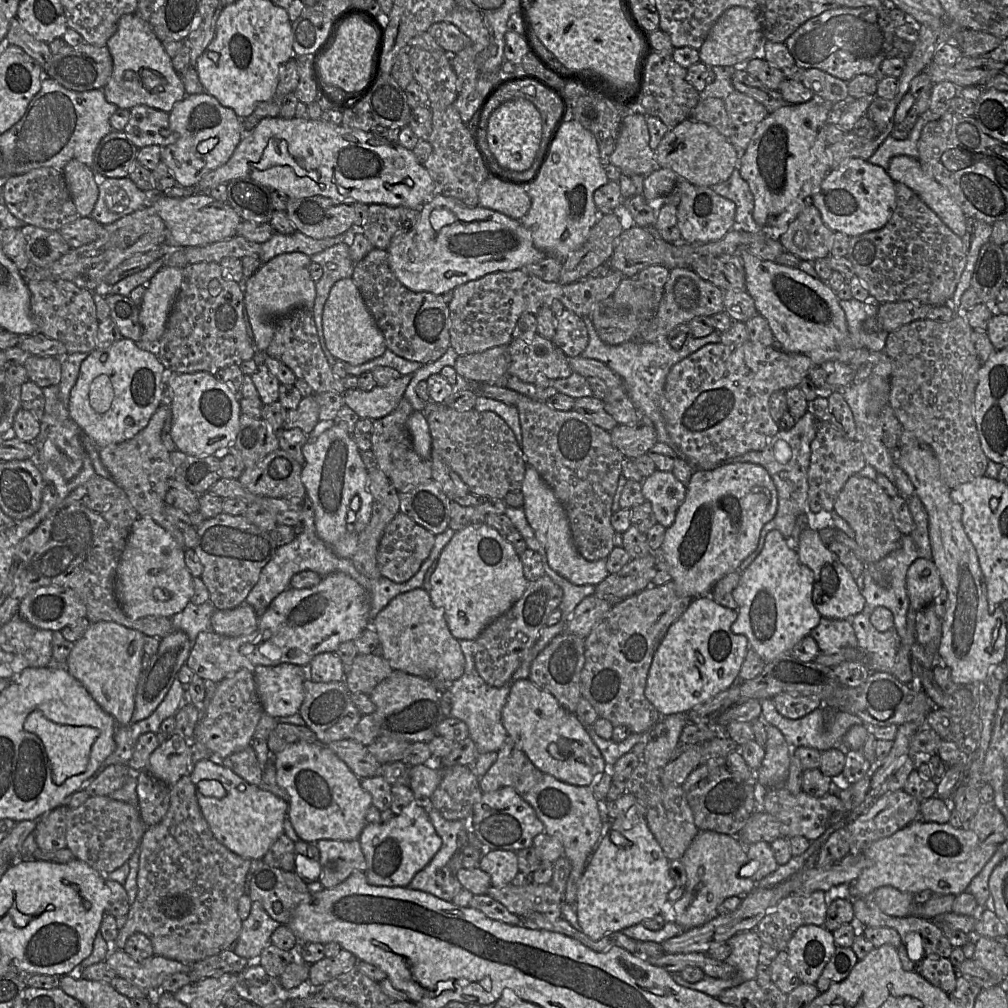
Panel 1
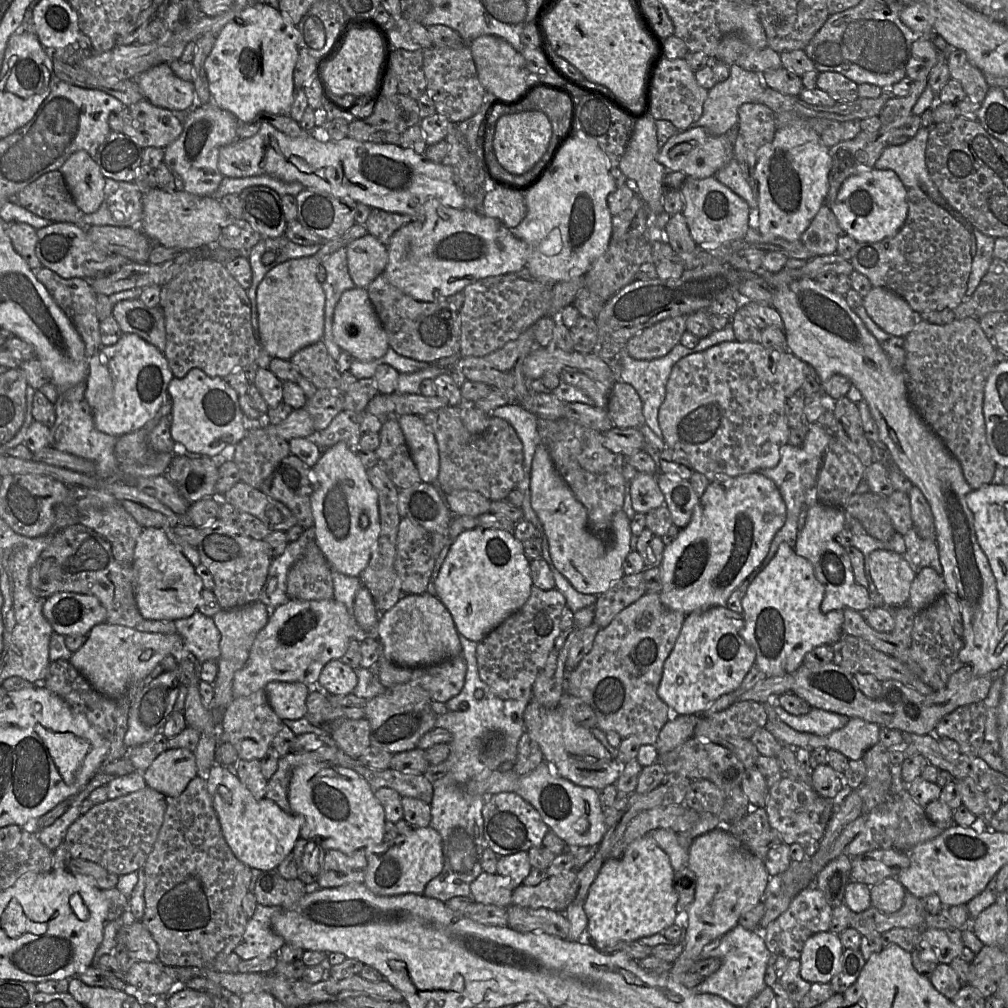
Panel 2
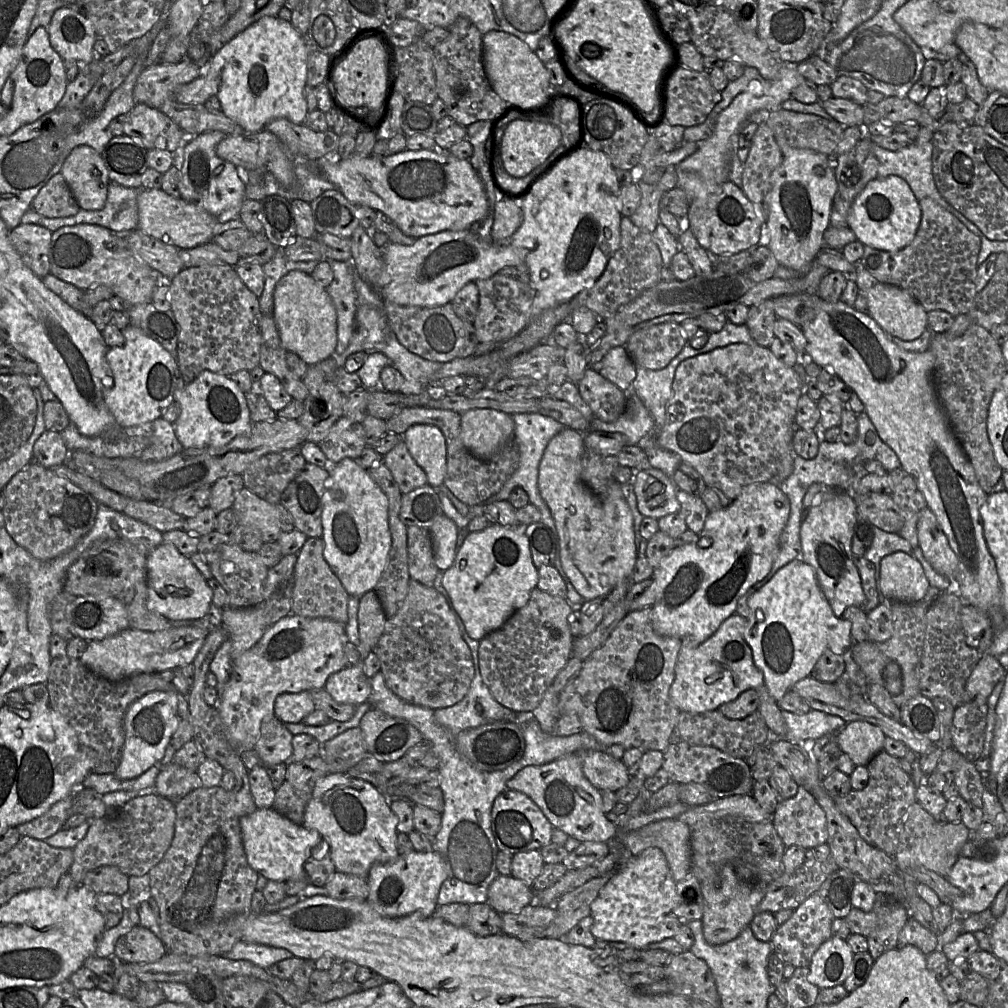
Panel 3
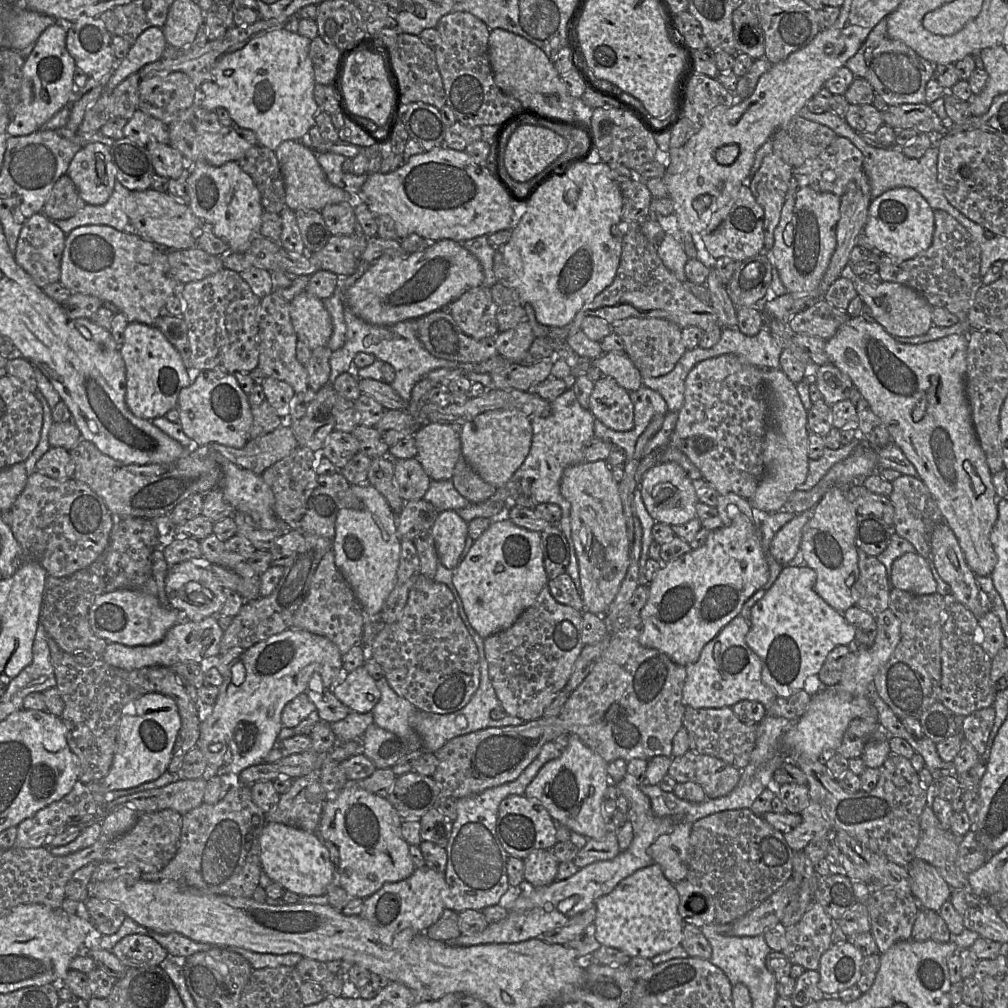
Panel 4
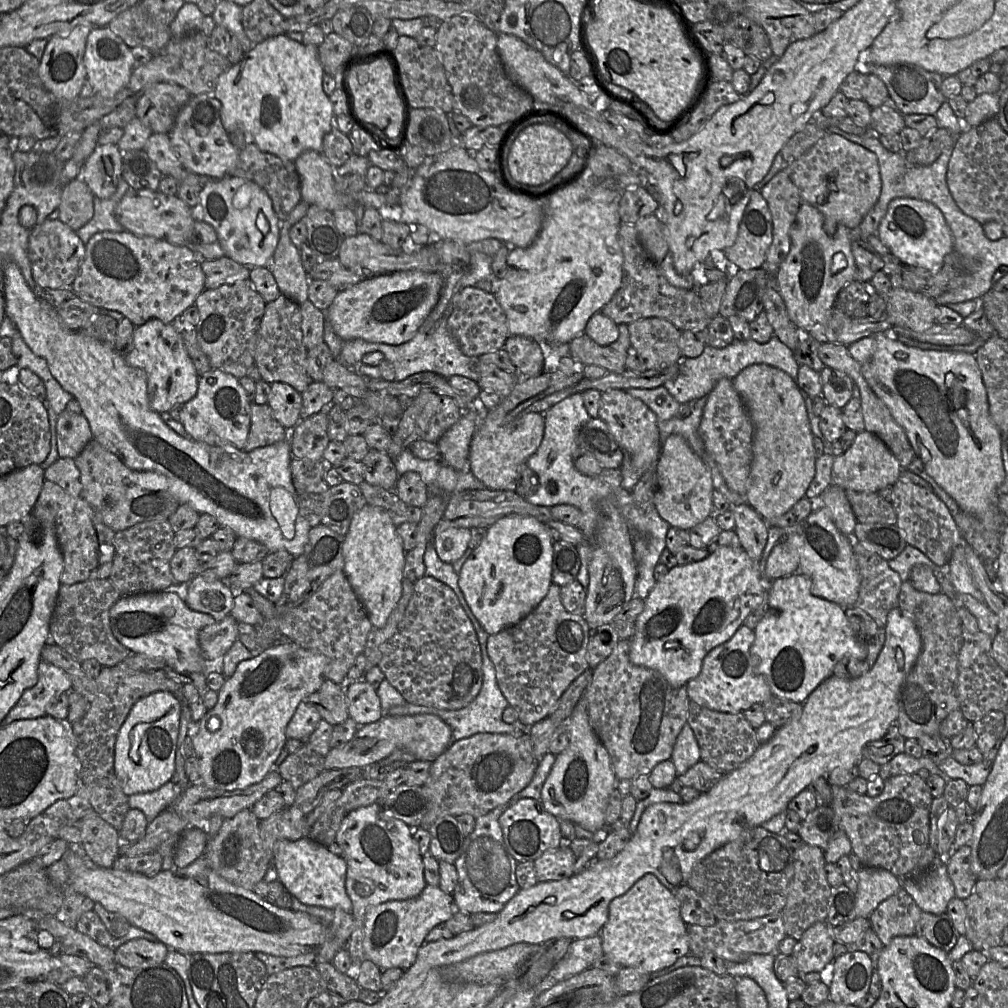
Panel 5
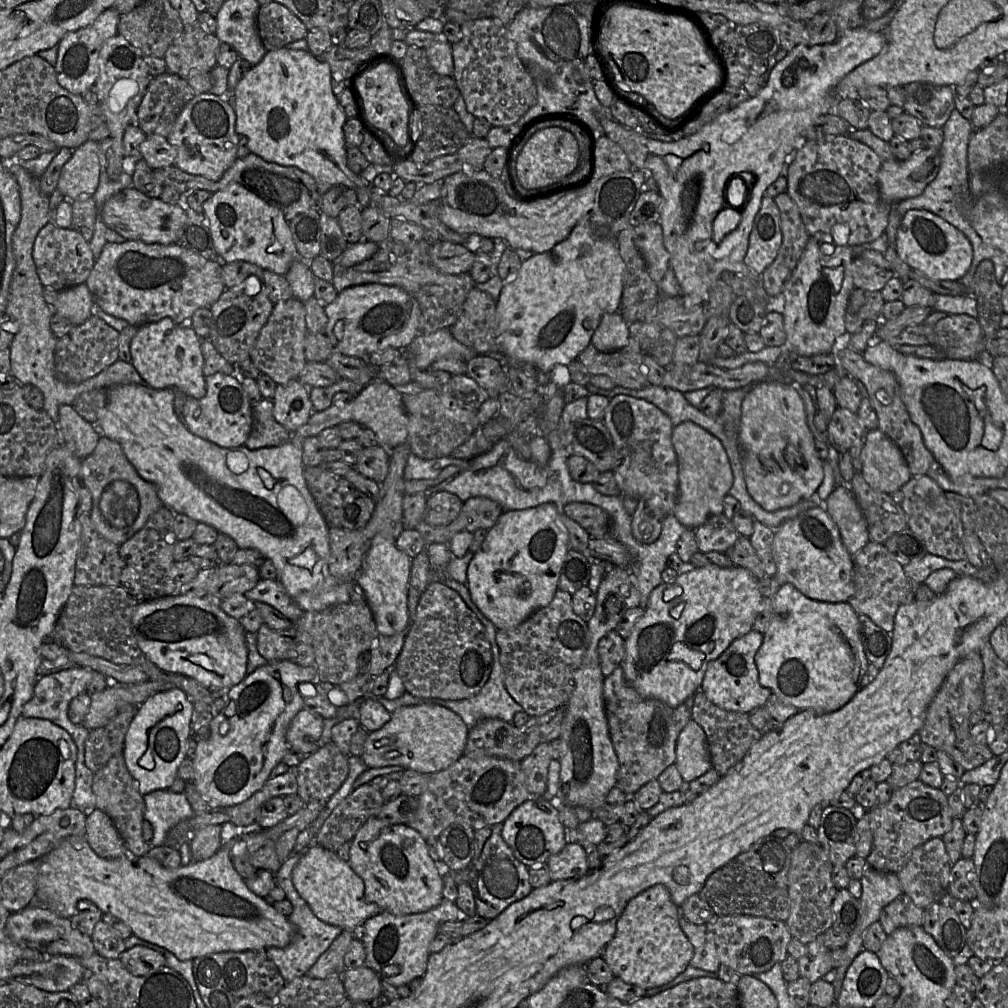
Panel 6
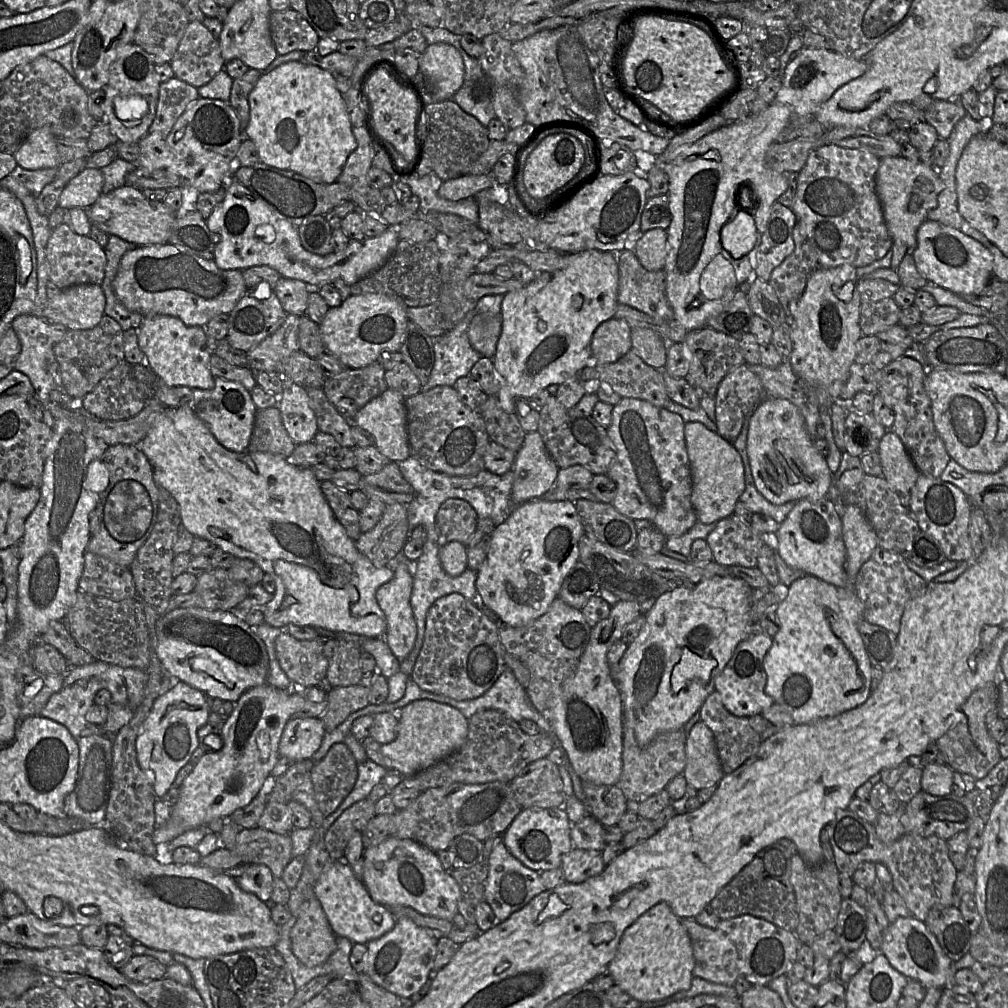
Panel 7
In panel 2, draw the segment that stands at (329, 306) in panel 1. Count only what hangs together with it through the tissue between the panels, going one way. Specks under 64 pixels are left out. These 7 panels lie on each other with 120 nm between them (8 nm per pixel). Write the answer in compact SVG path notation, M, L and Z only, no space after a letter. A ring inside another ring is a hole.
M354 287L341 295L334 310L333 338L342 351L363 362L376 360L388 351L390 346L387 334L366 289Z

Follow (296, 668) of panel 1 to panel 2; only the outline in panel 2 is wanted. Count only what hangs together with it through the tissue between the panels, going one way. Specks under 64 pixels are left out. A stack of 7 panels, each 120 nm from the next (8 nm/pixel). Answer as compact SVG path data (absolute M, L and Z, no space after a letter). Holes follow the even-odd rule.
M269 682L264 689L269 705L281 720L298 720L307 712L307 685L300 682Z

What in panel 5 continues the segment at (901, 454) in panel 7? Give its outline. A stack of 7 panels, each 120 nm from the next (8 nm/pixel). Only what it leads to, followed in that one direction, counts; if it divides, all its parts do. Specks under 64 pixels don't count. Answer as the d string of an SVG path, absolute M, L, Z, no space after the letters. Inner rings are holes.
M862 431L857 433L852 446L842 455L835 457L832 467L832 485L844 490L857 492L878 492L893 486L900 478L902 468L899 461L875 434Z

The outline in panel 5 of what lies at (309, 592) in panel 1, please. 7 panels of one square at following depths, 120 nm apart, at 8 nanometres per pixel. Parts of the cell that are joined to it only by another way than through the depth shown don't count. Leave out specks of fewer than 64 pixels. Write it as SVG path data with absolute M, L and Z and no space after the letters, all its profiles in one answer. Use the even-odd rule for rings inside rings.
M294 641L275 644L254 657L241 661L234 674L226 679L224 686L218 692L218 702L216 706L209 710L206 715L197 724L197 733L193 738L194 754L199 760L200 765L200 783L210 789L234 791L242 790L253 784L260 782L272 770L273 765L278 759L285 743L287 741L286 727L293 717L298 705L304 701L311 693L315 692L325 679L323 675L324 667L328 663L328 658L310 649L301 647Z

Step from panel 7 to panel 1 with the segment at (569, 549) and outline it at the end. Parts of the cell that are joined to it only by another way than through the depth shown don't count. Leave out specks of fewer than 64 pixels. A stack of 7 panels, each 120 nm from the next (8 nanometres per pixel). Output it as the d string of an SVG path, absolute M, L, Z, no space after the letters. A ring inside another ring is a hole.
M480 524L456 531L443 548L430 578L429 595L433 605L444 612L448 628L456 639L476 640L490 623L506 613L522 597L528 582L513 546L492 527Z

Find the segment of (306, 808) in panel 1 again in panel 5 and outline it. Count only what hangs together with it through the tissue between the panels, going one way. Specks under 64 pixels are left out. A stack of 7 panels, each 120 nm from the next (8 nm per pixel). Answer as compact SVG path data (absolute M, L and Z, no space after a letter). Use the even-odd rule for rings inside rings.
M378 805L350 812L337 831L335 843L342 848L347 863L345 887L353 904L352 914L356 922L365 923L366 913L371 907L415 898L427 885L423 855L412 828L402 820L384 814Z

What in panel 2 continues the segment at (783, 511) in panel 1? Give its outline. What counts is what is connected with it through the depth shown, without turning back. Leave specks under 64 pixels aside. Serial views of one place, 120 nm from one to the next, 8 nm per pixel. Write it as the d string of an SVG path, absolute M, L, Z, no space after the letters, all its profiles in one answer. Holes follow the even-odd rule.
M812 423L809 425L809 430L802 446L796 447L790 445L789 443L783 445L780 448L779 463L773 468L760 470L764 476L771 479L777 485L786 506L785 523L774 536L766 558L758 567L761 568L761 571L774 557L779 545L782 542L789 544L792 548L795 547L798 536L799 514L804 505L807 507L810 505L811 491L816 485L823 456L831 441L831 438L832 435L828 434L818 423Z

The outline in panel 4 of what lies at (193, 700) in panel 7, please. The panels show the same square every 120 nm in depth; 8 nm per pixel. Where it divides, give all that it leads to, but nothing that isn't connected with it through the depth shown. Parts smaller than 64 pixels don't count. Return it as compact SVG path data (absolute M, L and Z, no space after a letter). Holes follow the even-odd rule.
M147 693L130 701L123 710L117 729L115 754L109 773L100 779L100 792L130 789L159 778L167 771L181 727L175 701L161 693Z

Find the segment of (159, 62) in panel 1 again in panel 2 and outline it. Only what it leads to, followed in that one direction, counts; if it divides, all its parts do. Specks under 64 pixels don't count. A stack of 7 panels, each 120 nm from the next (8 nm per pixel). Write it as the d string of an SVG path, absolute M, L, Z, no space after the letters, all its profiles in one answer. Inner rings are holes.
M160 63L139 74L135 81L146 101L183 115L195 107L196 93L192 81L179 78L168 63Z

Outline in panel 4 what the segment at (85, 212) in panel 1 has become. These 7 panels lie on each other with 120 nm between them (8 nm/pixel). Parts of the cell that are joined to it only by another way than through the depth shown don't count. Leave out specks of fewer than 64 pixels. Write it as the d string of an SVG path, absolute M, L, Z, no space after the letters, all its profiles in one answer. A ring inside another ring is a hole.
M101 142L87 144L74 155L66 175L71 178L80 197L86 204L105 204L110 198L116 182L110 146Z

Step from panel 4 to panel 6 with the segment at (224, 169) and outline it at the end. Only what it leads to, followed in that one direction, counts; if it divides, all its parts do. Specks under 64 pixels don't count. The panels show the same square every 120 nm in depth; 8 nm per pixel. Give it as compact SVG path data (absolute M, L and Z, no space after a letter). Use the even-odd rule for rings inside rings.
M231 183L212 193L203 203L202 213L207 220L218 260L222 263L249 262L285 276L291 264L302 259L296 250L289 222L282 212L238 183Z

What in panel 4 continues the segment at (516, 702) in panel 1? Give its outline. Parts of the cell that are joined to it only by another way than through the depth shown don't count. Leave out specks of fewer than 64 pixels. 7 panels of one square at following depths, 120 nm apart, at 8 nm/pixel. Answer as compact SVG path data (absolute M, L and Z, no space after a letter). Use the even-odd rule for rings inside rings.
M629 775L615 784L617 791L625 796L629 803L629 819L633 828L633 839L630 846L611 860L598 861L580 868L573 876L554 881L551 884L533 887L527 881L518 886L526 892L514 901L506 918L497 923L489 924L482 932L472 935L460 934L449 944L467 947L479 944L518 943L536 938L553 929L566 926L570 921L585 910L593 907L596 900L610 893L623 879L637 870L654 863L648 854L648 848L661 835L668 834L676 827L678 817L657 817L654 815L650 799L639 788L639 781Z

